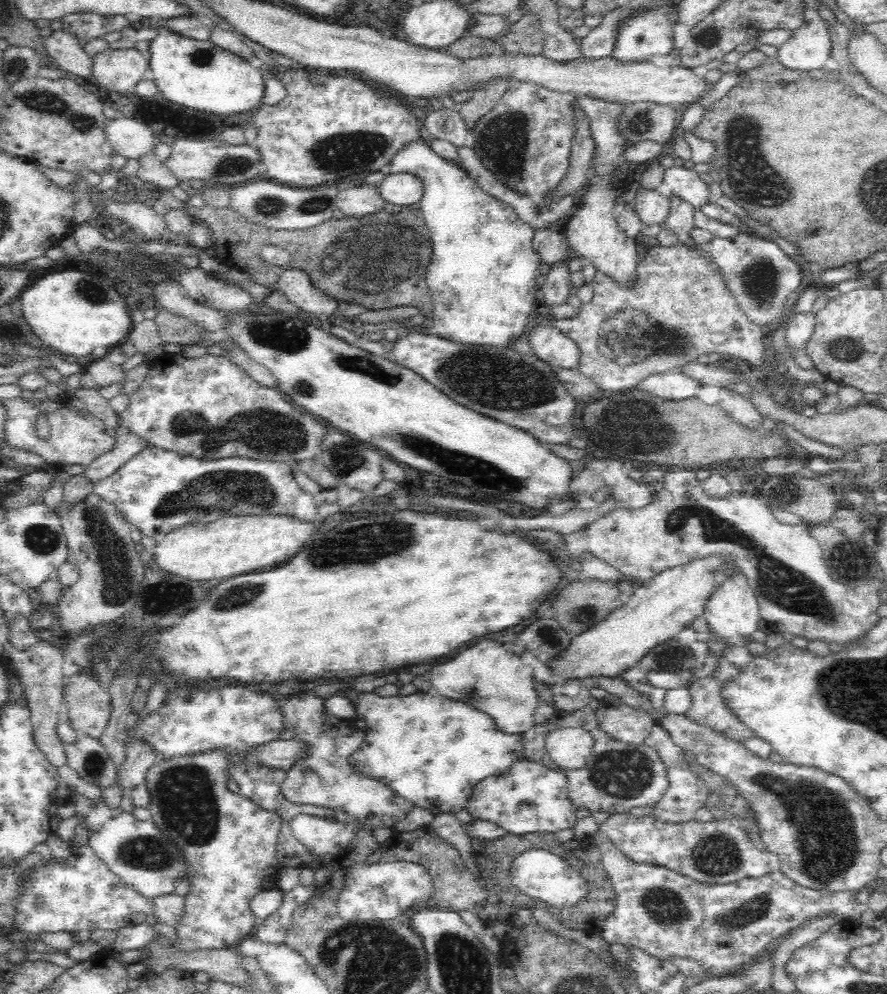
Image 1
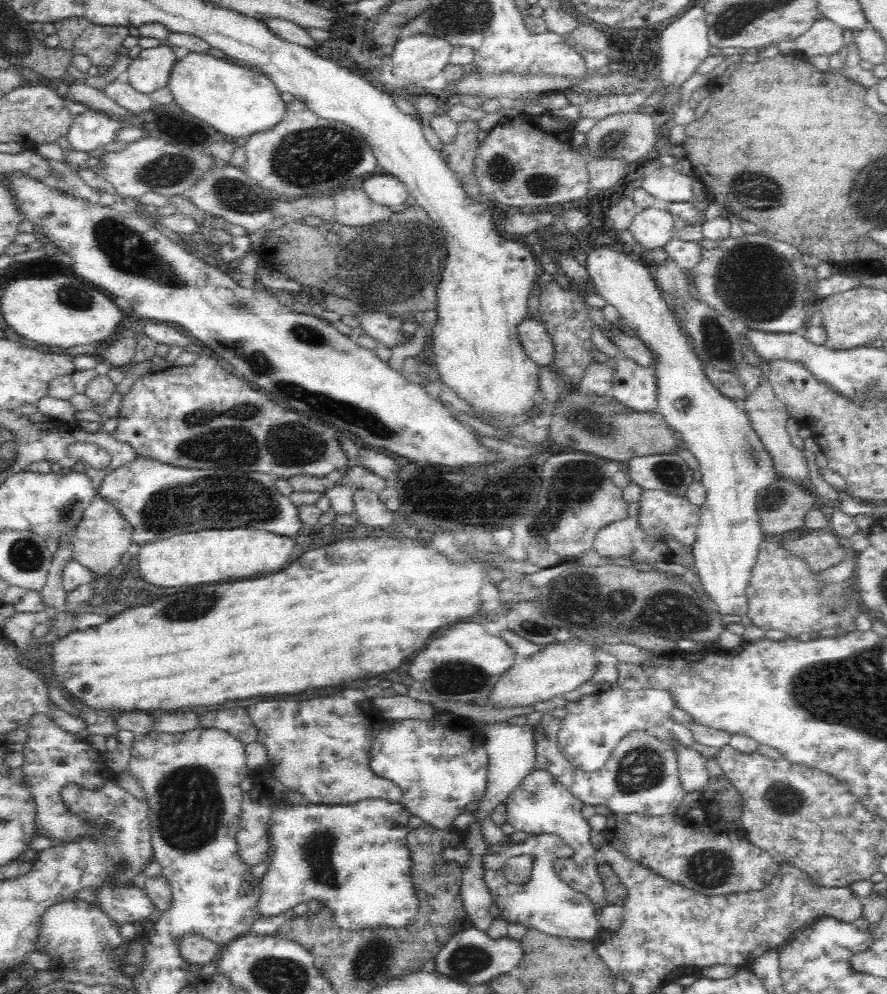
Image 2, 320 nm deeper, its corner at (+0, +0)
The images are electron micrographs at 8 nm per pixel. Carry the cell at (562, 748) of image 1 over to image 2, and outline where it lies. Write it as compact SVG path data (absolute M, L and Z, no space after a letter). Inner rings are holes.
M604 682L595 685L592 694L584 695L577 702L567 702L563 708L566 715L558 718L559 749L572 766L584 772L596 772L607 763L611 752L625 736L631 732L660 727L664 721L670 720L675 703L672 695L665 690L650 687L628 690L617 683L610 685Z

